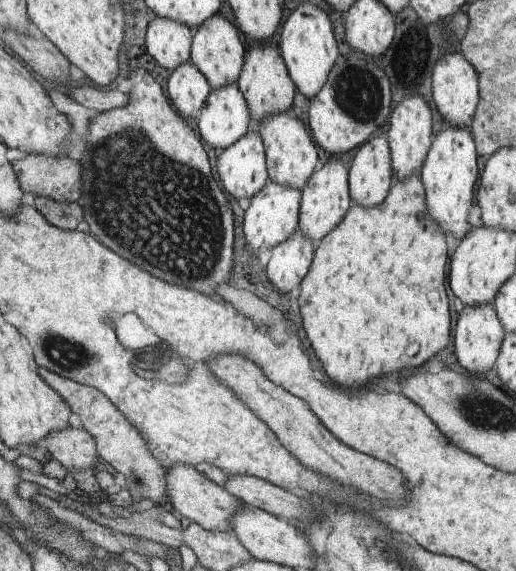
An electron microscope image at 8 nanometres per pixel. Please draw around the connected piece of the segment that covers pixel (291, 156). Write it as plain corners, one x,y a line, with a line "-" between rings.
292,111
273,114
270,118
257,123
256,128
266,146
271,180
282,183
283,186
297,186
299,190
302,190
315,173
319,154
317,154
315,144
309,138
309,130
297,118
289,116
290,112

